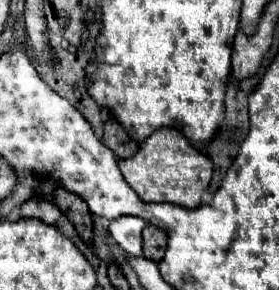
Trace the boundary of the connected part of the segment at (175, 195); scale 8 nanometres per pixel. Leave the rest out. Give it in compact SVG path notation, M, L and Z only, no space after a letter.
M159 128L141 142L133 158L119 160L119 170L143 202L171 202L183 208L197 208L203 190L207 190L211 182L213 164L205 154L197 152L181 132Z

